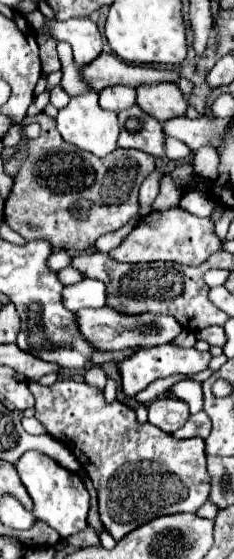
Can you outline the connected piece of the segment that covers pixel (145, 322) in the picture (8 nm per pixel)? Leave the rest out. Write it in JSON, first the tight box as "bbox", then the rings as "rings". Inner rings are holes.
{"bbox":[75,308,181,350],"rings":[[[81,308],[75,312],[75,324],[85,342],[89,342],[97,350],[123,350],[129,346],[157,346],[167,344],[181,334],[181,324],[169,316],[141,314],[141,316],[125,316],[117,314],[113,308]]]}

